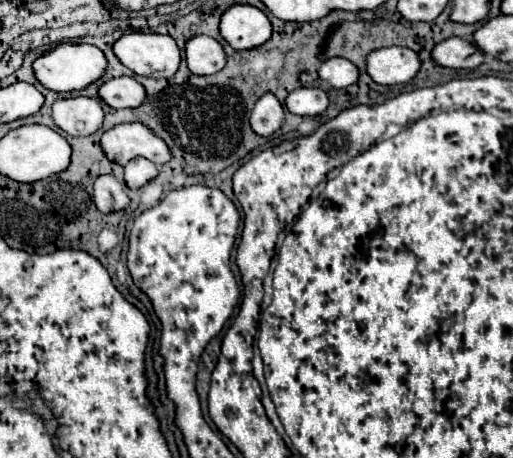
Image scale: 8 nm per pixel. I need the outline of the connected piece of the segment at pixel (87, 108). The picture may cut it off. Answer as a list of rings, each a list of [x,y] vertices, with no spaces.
[[[58,98],[52,104],[52,120],[66,134],[90,136],[102,126],[104,112],[94,98]]]

